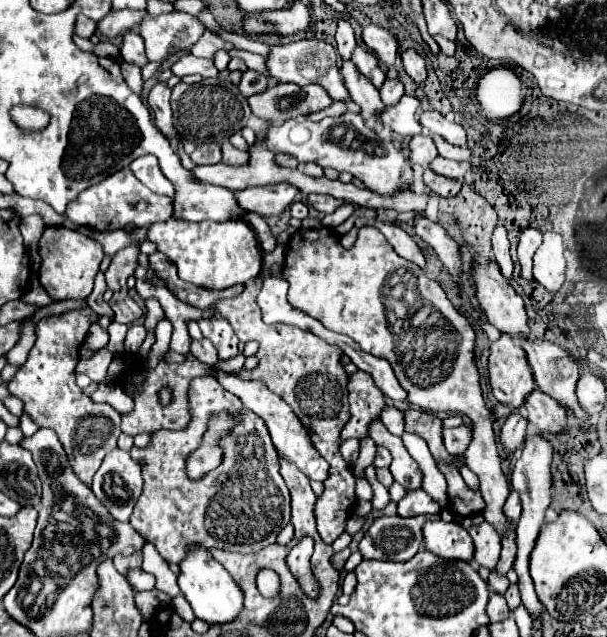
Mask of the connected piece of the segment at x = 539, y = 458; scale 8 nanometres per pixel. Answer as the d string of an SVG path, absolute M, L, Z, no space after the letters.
M530 433L526 435L526 441L524 441L524 447L522 447L522 453L514 465L514 471L510 475L510 485L512 489L516 489L522 497L522 517L518 521L518 527L516 527L516 545L518 545L518 553L516 553L516 561L514 561L514 571L518 573L518 585L520 585L520 593L522 593L522 603L526 605L528 613L534 617L534 619L540 619L544 607L542 603L538 601L536 597L536 591L534 591L534 583L532 583L532 577L528 573L528 557L536 545L536 539L540 535L540 527L544 523L544 511L548 509L550 505L550 463L552 463L552 455L554 455L554 447L548 439L544 439L540 433Z

